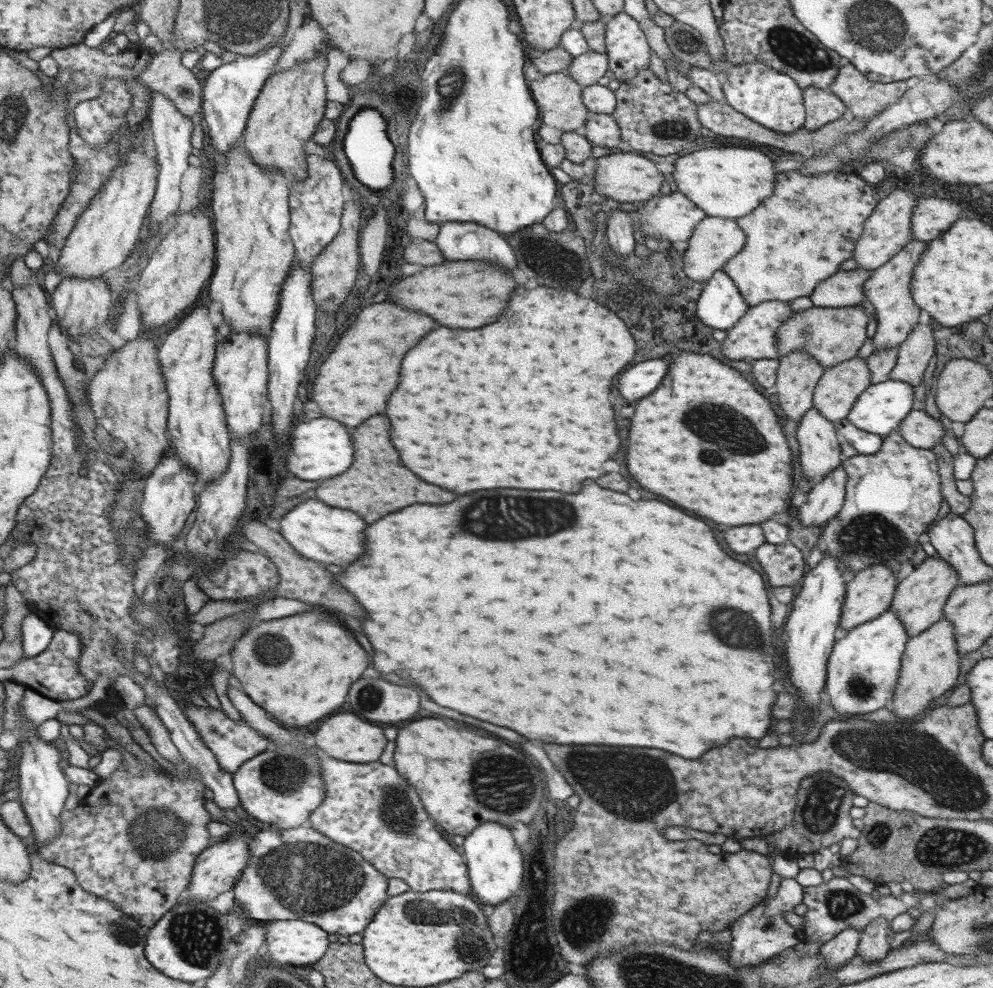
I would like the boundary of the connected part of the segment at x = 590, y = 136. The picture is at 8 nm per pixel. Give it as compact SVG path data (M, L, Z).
M588 113L584 138L592 147L612 149L619 144L619 128L611 115Z

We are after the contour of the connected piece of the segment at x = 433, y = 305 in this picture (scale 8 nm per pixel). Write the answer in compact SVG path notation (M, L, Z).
M481 260L446 261L399 280L389 288L387 300L423 312L447 328L479 328L497 320L503 308L507 308L505 304L513 288L511 274L495 264Z

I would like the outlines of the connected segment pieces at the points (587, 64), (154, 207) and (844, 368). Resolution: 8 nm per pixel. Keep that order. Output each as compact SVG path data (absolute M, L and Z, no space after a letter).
M587 50L572 57L565 72L577 84L587 87L595 84L606 70L608 70L608 56L605 53Z
M154 92L150 96L148 106L149 130L151 140L155 147L155 158L157 160L158 173L156 176L156 188L153 194L153 201L148 207L145 215L145 225L148 226L148 235L156 235L158 224L167 216L178 210L180 201L180 180L183 171L188 167L187 157L194 152L190 146L190 135L192 124L189 117L184 117L176 109L173 101L170 101L163 93Z
M853 358L826 368L811 398L812 407L828 421L845 419L857 397L870 385L866 359Z

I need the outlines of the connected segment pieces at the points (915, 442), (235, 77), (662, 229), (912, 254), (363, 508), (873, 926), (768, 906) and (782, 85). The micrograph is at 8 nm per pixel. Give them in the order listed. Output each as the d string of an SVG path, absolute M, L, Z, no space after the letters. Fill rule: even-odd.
M914 407L899 423L897 432L915 448L932 449L941 443L944 429L939 419L927 415L923 408Z
M281 36L270 46L251 56L237 55L235 61L222 63L220 67L210 71L203 83L201 110L207 127L207 140L217 153L229 151L237 144L245 127L249 111L254 100L262 89L267 76L282 65Z
M671 192L669 195L657 196L645 200L639 205L632 214L632 227L634 230L641 228L645 238L653 237L654 239L663 239L671 242L677 240L687 240L695 225L706 217L706 214L695 203L692 203L687 197L679 192Z
M909 241L888 262L873 269L869 278L863 283L864 304L869 304L874 308L874 317L877 320L875 333L871 337L875 345L873 353L881 349L897 348L897 345L906 339L909 331L917 324L917 316L921 309L911 298L910 278L915 264L925 249L926 242Z
M379 414L361 422L353 432L353 448L355 448L353 464L341 476L319 482L319 486L315 488L315 496L327 506L345 508L359 514L359 518L363 518L365 524L373 524L373 520L379 520L381 516L415 502L445 504L453 500L451 492L437 488L433 484L425 484L423 480L417 480L417 476L409 478L411 472L407 472L407 468L401 464L397 450L389 442L387 430L389 430L389 420ZM407 480L411 480L411 488L401 488L407 484Z
M874 918L861 930L855 955L861 955L866 961L883 958L890 949L891 936L888 922Z
M783 879L773 898L764 903L757 903L746 913L736 918L729 927L731 943L728 949L728 961L732 967L755 966L767 961L771 956L781 954L783 950L795 946L800 938L785 919L784 912L793 912L793 907L802 903L802 887L793 879Z
M769 64L729 65L720 80L720 85L724 104L769 131L777 134L791 134L802 128L804 124L802 89L795 84L790 75L777 72Z

